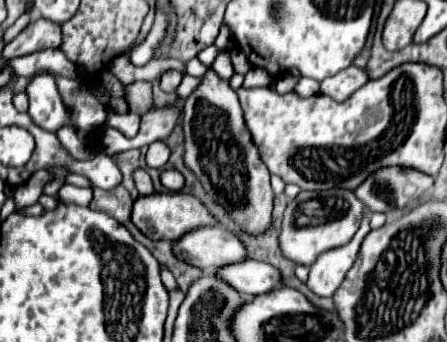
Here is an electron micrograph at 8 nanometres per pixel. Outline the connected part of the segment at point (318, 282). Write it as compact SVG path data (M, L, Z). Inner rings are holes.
M366 211L362 219L362 223L356 235L352 237L352 241L348 245L340 245L340 249L328 249L328 253L322 253L312 265L310 265L310 275L306 285L322 297L332 297L334 291L340 287L342 279L346 277L348 269L354 265L358 251L360 251L360 243L366 237L370 227L368 227L368 219L370 219L370 211Z

